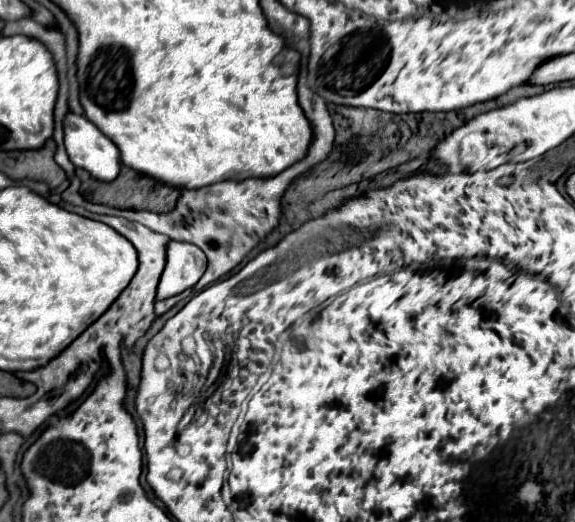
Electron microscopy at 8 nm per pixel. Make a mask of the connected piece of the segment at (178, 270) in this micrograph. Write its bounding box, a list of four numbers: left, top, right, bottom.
[156,240,208,300]

